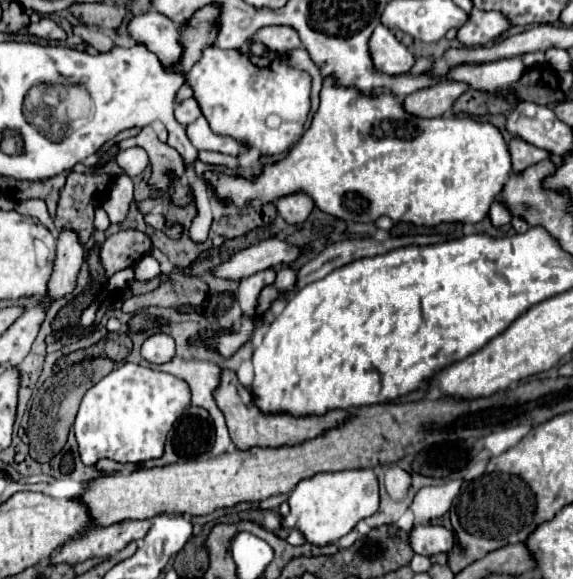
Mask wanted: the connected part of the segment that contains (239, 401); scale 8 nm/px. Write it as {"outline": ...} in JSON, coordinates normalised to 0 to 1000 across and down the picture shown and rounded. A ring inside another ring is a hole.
{"outline":[[[386,639],[386,656],[382,667],[375,670],[375,694],[382,701],[382,708],[389,712],[396,736],[400,736],[400,750],[407,767],[417,777],[431,777],[438,770],[497,770],[497,767],[522,767],[529,760],[550,756],[560,746],[585,739],[588,736],[588,708],[574,708],[564,718],[508,718],[508,715],[466,715],[455,712],[452,701],[445,698],[445,684],[442,677],[424,667],[414,656],[414,646],[407,639]]]}

